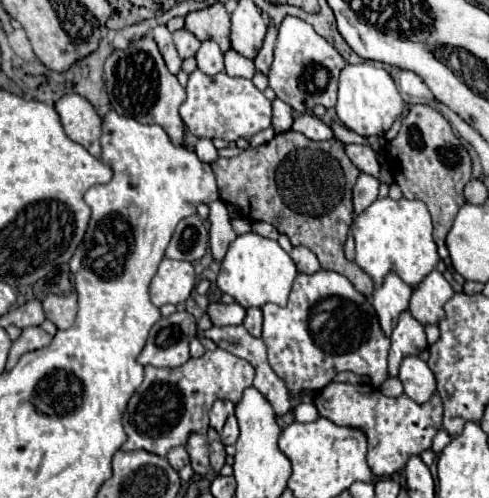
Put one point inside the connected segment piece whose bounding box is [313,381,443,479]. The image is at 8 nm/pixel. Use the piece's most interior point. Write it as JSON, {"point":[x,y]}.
{"point":[397,428]}

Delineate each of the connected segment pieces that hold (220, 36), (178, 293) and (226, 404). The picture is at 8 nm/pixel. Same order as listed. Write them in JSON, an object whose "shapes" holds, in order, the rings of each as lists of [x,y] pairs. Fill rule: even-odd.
{"shapes":[[[[213,3],[205,9],[191,11],[185,17],[185,29],[191,31],[199,41],[213,39],[221,45],[221,51],[227,51],[229,45],[229,13],[223,3]]],[[[163,259],[153,281],[151,281],[151,301],[161,307],[165,303],[185,303],[195,287],[195,269],[189,261]]],[[[217,401],[213,407],[211,407],[211,411],[209,411],[209,417],[211,417],[211,427],[215,429],[215,431],[221,431],[221,427],[225,425],[225,421],[227,421],[227,417],[233,413],[233,409],[235,409],[235,405],[231,403],[231,401]]]]}

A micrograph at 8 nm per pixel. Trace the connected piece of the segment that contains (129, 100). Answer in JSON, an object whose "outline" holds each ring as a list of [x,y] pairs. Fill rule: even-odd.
{"outline":[[[147,35],[137,41],[131,41],[125,51],[115,49],[107,57],[105,87],[107,87],[113,111],[125,117],[133,117],[139,123],[161,125],[175,145],[183,143],[185,127],[179,117],[179,105],[185,101],[185,87],[181,87],[177,77],[169,73],[153,37]]]}

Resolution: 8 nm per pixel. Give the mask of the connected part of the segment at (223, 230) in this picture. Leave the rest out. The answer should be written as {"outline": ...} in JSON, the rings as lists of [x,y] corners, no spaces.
{"outline":[[[213,201],[209,205],[209,231],[211,231],[211,251],[213,251],[213,257],[217,261],[221,261],[227,253],[227,247],[229,243],[237,237],[233,227],[231,227],[231,219],[229,219],[229,213],[225,209],[225,203],[223,201]]]}

